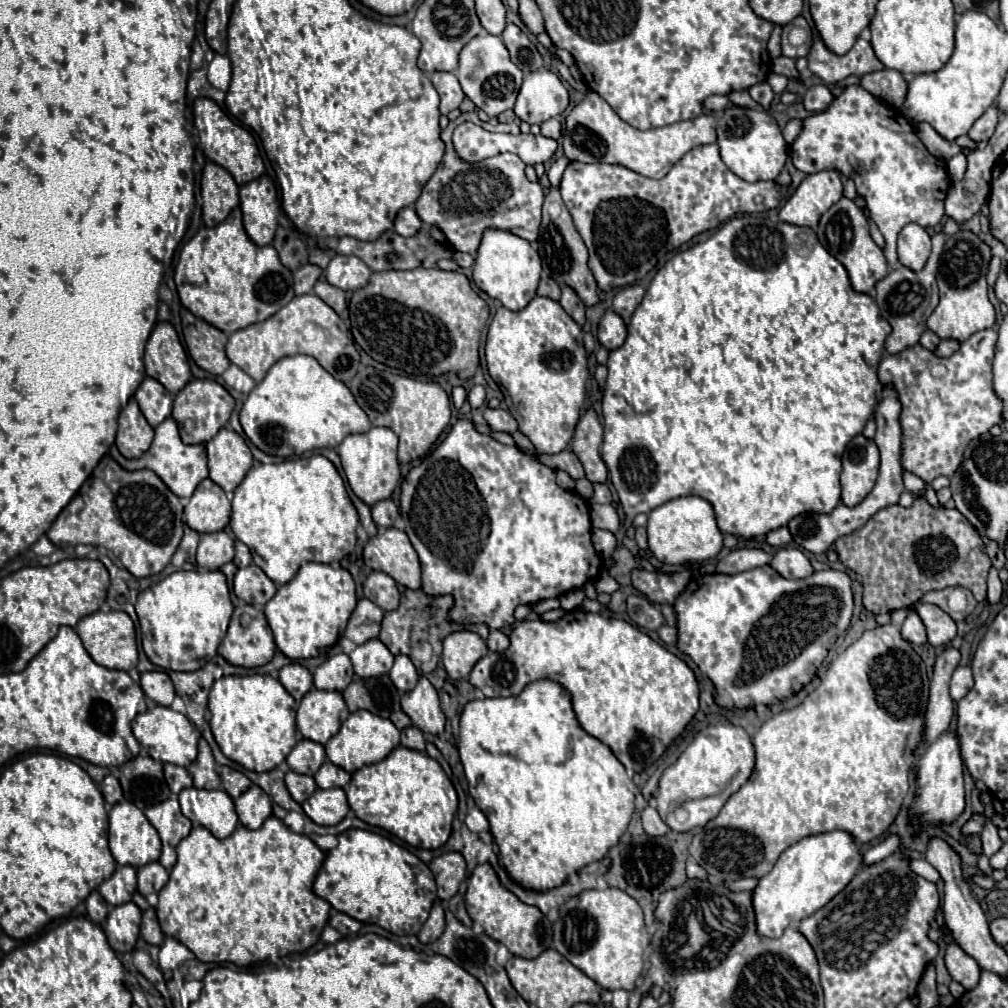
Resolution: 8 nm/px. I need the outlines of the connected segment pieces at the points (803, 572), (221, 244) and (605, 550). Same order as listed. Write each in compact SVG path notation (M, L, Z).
M784 547L774 553L774 559L770 563L774 571L778 571L786 579L804 579L812 575L812 565L806 559L806 555L800 549L794 547Z
M236 207L228 219L216 227L204 227L200 229L180 251L178 265L174 269L174 281L176 289L180 295L182 305L198 319L204 319L212 327L218 327L226 335L244 329L248 325L260 323L262 319L268 319L270 315L278 313L290 299L294 299L294 289L292 289L292 271L286 269L278 253L272 245L258 247L250 241L242 227L242 213Z
M594 529L594 531L592 531L592 541L594 541L596 551L598 551L604 559L608 559L608 557L612 555L614 547L616 547L616 537L614 537L614 533L604 531L604 529Z

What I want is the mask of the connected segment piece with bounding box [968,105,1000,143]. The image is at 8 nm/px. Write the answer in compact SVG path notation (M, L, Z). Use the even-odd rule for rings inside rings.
M990 105L988 107L988 111L972 125L972 129L970 129L970 137L976 141L976 143L980 143L980 141L988 141L990 139L990 135L994 133L994 129L996 129L996 125L998 125L998 121L1000 121L1000 115L998 115L998 107L994 107L994 105Z

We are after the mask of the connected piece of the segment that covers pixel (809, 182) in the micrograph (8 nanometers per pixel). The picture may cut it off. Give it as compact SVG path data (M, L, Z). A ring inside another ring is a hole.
M834 171L808 175L780 209L780 221L816 229L820 217L842 197L842 181Z

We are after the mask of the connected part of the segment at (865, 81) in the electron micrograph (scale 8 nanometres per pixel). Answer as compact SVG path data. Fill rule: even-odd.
M882 69L882 71L874 71L870 75L862 75L860 85L868 93L872 93L876 99L880 99L882 103L886 103L894 109L900 109L902 103L906 101L908 83L900 71Z

